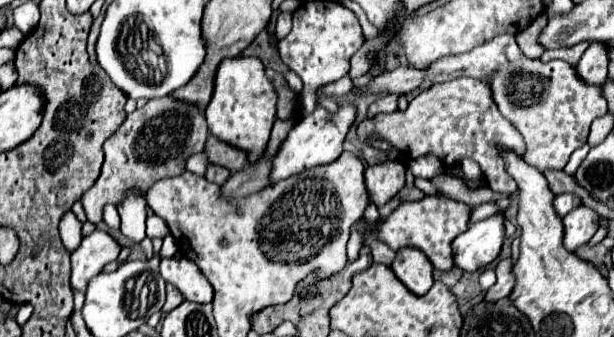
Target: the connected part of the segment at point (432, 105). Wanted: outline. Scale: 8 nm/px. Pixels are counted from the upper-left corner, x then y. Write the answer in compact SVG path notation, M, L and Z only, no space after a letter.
M458 77L454 81L432 85L430 89L422 91L416 101L410 101L408 109L394 111L388 115L376 115L372 119L366 119L358 125L358 137L366 143L368 135L378 135L386 141L390 141L396 149L408 151L410 159L422 157L426 153L434 153L440 157L446 167L460 165L464 157L474 159L488 183L488 187L496 193L516 193L518 185L506 171L502 149L510 149L518 157L526 153L526 145L518 129L502 117L498 107L492 99L492 89L486 81L470 79L470 77Z

